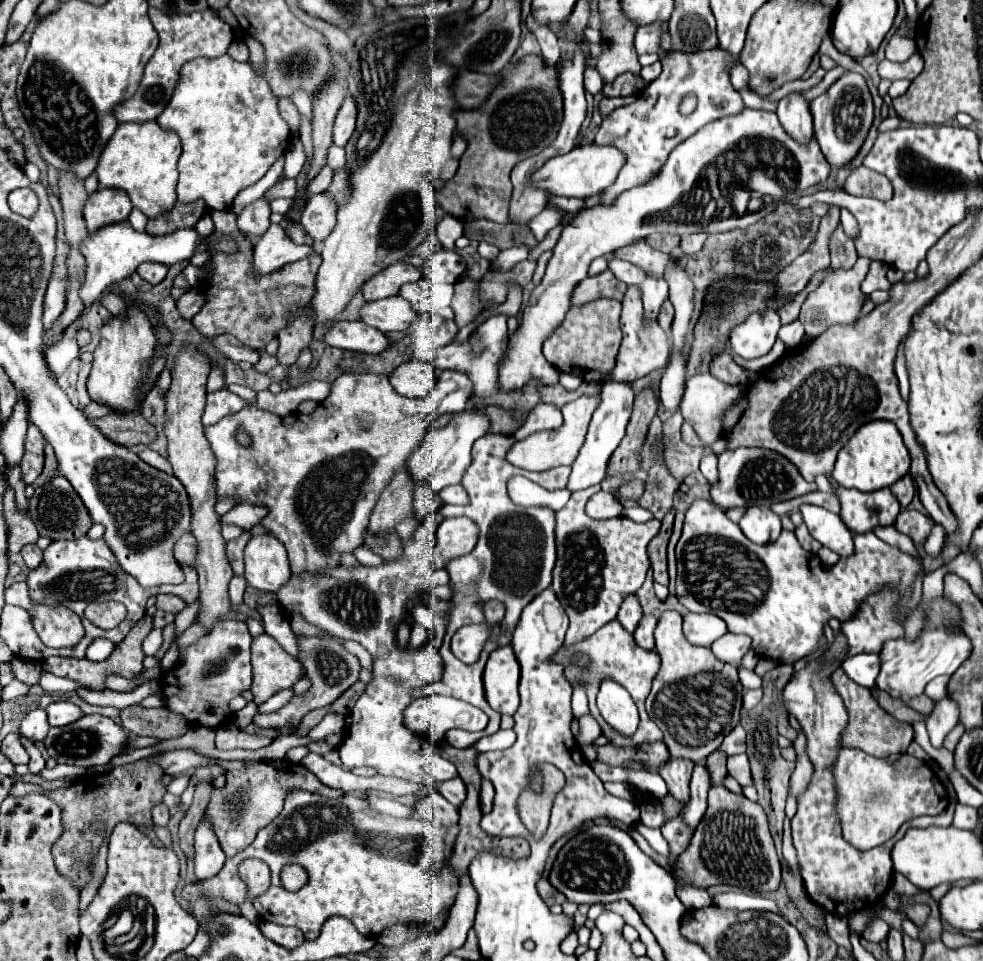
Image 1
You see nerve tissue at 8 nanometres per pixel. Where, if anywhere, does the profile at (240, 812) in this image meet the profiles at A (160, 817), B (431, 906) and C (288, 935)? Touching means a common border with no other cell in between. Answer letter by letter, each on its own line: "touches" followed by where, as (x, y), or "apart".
A: apart
B: touches (281, 811)
C: apart

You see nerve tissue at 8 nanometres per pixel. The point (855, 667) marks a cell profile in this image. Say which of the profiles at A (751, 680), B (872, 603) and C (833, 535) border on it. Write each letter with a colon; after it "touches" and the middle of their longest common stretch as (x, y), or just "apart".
A: apart
B: touches (860, 653)
C: apart

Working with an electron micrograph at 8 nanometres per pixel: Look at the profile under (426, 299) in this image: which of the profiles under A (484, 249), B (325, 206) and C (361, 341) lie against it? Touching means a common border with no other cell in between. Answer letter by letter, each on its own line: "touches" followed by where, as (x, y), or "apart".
A: apart
B: apart
C: apart

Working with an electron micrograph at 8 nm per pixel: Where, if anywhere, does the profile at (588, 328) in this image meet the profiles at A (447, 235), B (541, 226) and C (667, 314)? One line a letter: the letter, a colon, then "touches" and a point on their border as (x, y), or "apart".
A: apart
B: apart
C: apart

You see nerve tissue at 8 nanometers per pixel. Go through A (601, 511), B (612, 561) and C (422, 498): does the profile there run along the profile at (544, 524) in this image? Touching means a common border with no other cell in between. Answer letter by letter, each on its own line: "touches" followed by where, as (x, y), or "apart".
A: apart
B: touches (555, 549)
C: touches (430, 514)

